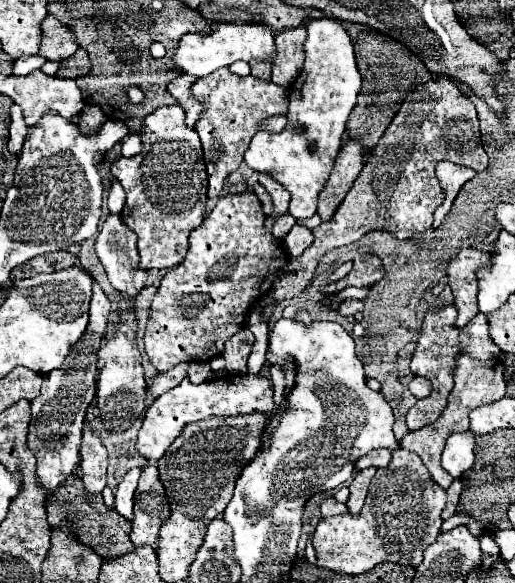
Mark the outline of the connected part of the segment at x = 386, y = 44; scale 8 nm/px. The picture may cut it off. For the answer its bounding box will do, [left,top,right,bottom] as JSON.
[343,23,431,149]

